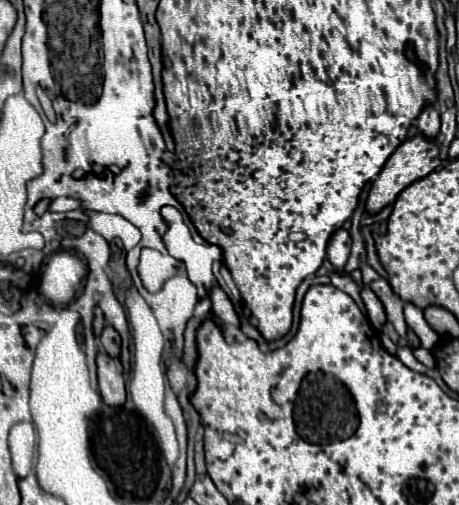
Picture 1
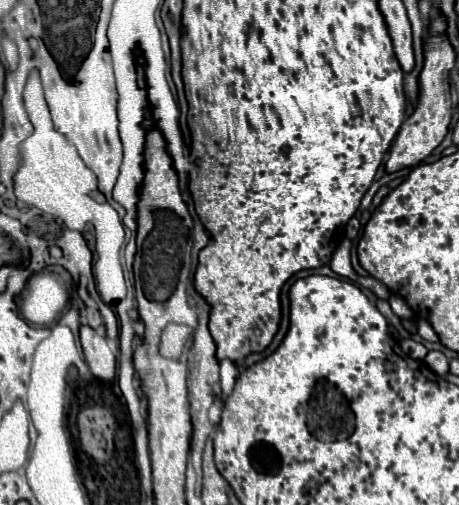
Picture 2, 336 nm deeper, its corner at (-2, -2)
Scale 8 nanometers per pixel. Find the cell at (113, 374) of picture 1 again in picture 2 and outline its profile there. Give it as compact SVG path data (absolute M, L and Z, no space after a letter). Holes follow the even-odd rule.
M80 326L80 344L92 374L100 380L112 380L116 374L116 356L108 348L104 334L90 326Z

